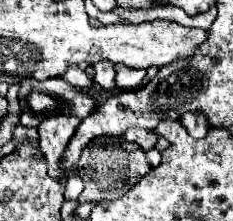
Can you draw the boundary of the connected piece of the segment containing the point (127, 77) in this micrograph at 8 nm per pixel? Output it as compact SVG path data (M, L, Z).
M116 64L114 70L116 70L116 88L120 90L134 90L146 82L146 70L134 70L122 64Z

